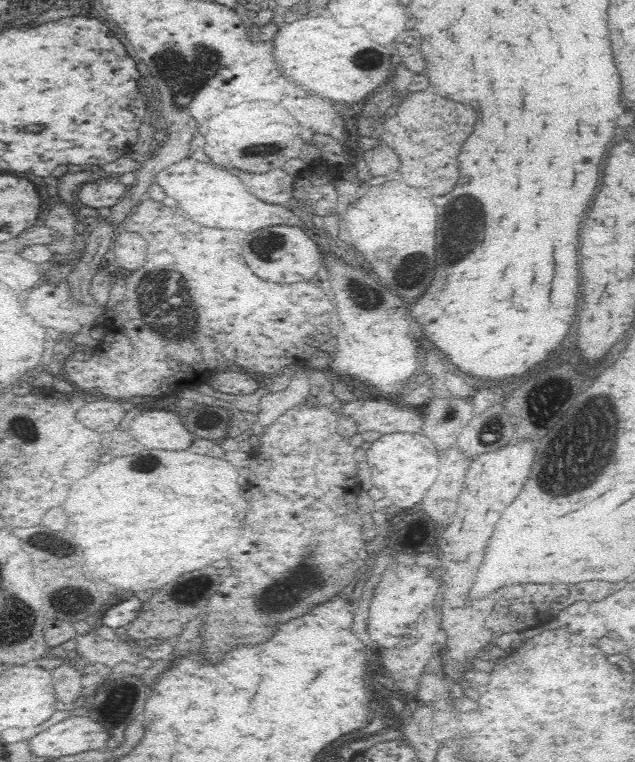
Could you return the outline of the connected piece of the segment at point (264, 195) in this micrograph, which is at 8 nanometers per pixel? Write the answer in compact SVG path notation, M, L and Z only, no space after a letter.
M293 166L284 168L280 173L269 171L252 174L242 170L232 170L232 174L242 178L248 190L267 203L287 206L288 200L291 199L290 179L293 177Z

